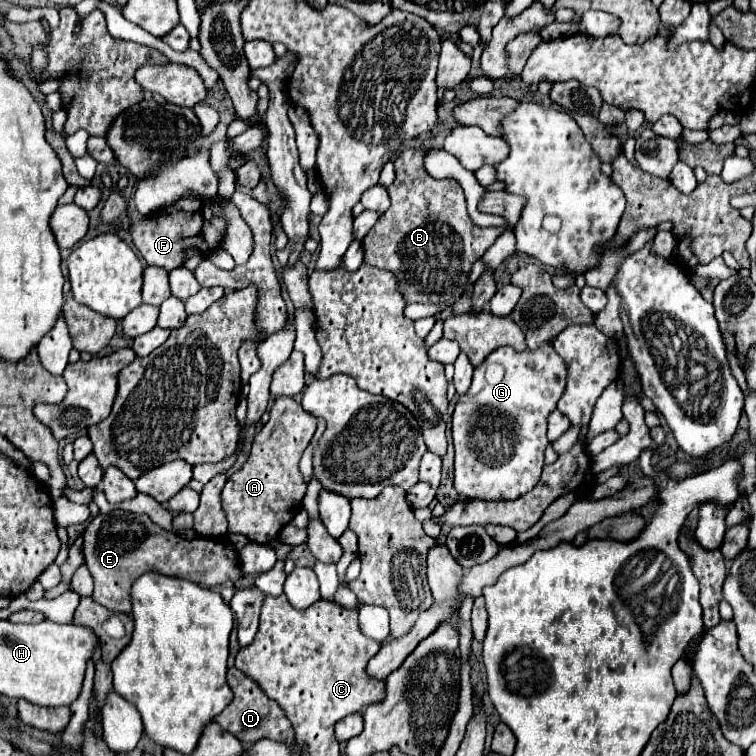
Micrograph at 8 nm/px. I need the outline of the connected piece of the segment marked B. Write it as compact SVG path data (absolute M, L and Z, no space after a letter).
M408 148L400 152L394 160L396 180L388 186L392 206L378 218L376 226L364 236L364 262L376 268L386 268L400 278L406 302L446 302L450 298L460 298L472 264L494 244L494 240L504 232L504 228L480 228L476 226L468 212L462 186L452 180L436 180L424 168L424 156L430 148Z

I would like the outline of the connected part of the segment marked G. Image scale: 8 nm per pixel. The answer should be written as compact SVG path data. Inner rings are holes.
M552 342L524 352L516 352L508 346L496 348L474 368L472 386L460 396L452 416L456 450L454 488L460 496L514 500L538 484L544 466L544 450L548 446L546 420L564 392L566 370ZM474 422L478 422L478 436L474 434Z

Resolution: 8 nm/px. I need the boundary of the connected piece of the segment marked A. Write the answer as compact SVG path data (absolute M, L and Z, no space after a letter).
M276 398L274 400L274 406L270 410L270 420L256 434L252 452L250 452L246 464L230 476L230 480L226 482L226 486L222 490L222 506L228 514L228 524L230 524L228 532L244 534L254 542L266 544L266 542L274 540L288 522L292 522L292 518L302 508L302 498L306 492L306 484L300 476L298 462L300 462L306 446L310 444L314 432L316 432L316 418L310 416L308 412L304 412L302 406L294 398Z

